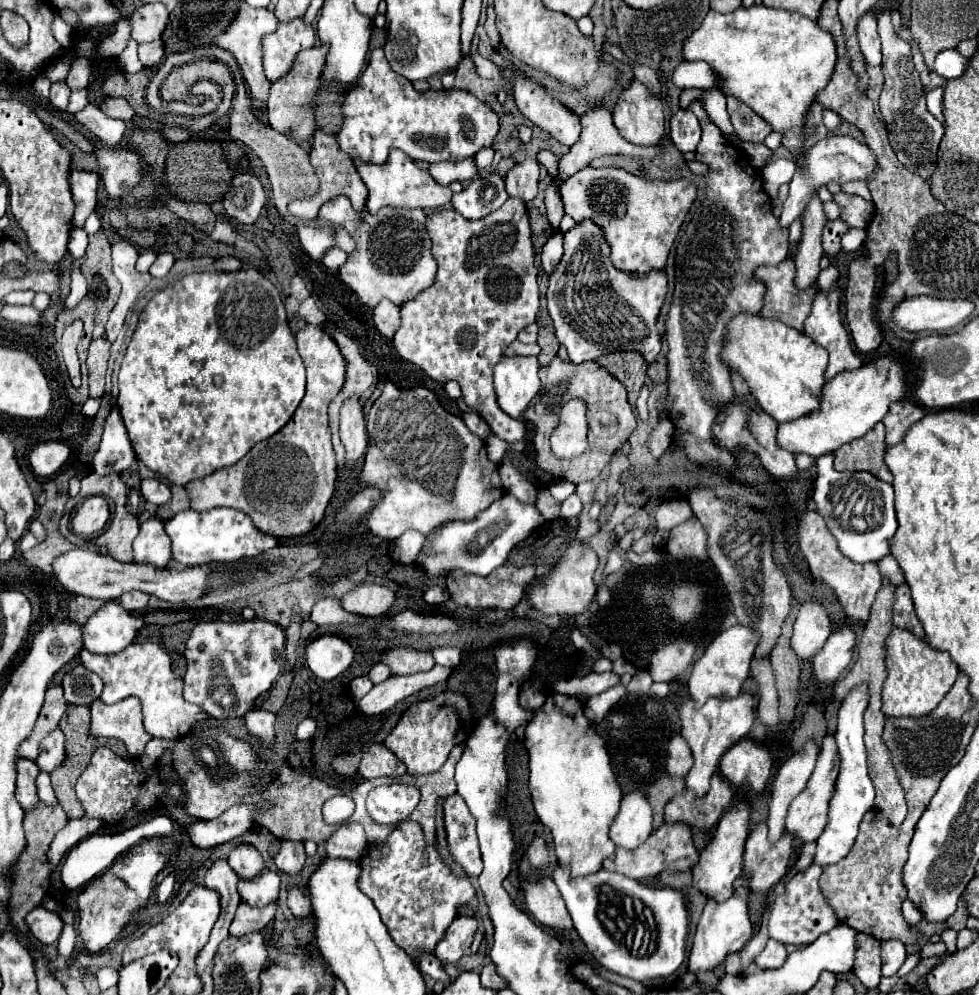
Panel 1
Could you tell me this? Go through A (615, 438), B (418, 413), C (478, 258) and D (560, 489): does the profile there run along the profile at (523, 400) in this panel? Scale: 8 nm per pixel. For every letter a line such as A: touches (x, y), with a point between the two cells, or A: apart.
A: touches (536, 395)
B: apart
C: touches (496, 393)
D: apart

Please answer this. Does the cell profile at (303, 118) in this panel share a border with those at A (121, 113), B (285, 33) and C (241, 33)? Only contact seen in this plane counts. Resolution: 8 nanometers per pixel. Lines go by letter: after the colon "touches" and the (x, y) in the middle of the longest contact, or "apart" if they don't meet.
A: apart
B: touches (294, 64)
C: touches (268, 98)

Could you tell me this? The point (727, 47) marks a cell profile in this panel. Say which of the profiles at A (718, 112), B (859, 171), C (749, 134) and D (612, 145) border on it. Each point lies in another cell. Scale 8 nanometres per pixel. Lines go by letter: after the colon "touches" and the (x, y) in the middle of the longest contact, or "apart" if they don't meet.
A: touches (722, 91)
B: touches (804, 157)
C: touches (752, 110)
D: apart

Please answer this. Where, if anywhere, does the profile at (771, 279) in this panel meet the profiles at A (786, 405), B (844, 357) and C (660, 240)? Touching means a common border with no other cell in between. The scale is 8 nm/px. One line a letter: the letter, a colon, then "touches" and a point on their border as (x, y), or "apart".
A: touches (780, 321)
B: touches (809, 310)
C: apart

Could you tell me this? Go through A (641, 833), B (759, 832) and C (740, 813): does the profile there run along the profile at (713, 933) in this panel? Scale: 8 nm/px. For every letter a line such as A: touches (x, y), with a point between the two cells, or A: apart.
A: apart
B: touches (748, 882)
C: touches (730, 895)

